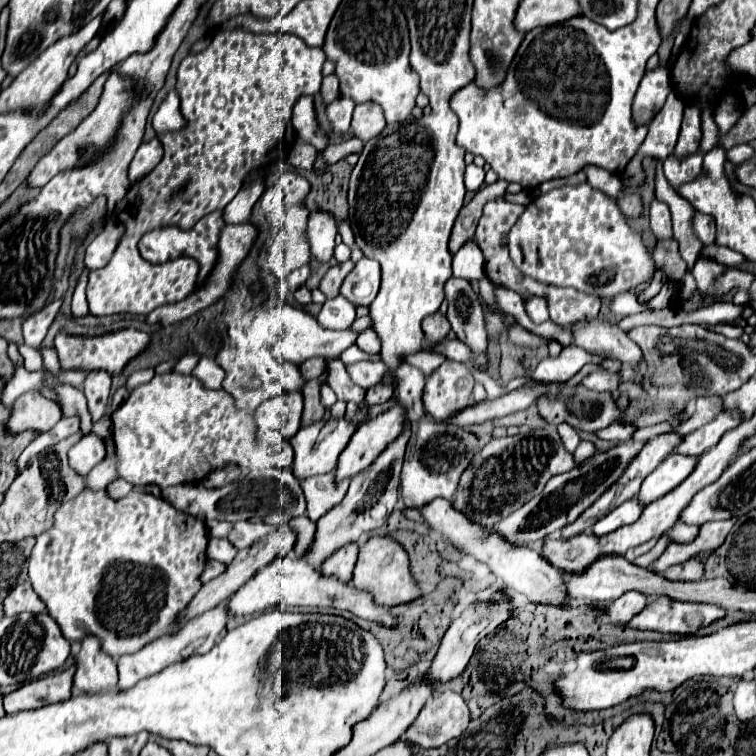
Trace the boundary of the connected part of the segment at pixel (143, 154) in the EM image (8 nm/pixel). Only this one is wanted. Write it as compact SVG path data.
M155 143L155 145L141 145L129 165L129 181L137 183L139 179L143 179L163 157L163 145Z

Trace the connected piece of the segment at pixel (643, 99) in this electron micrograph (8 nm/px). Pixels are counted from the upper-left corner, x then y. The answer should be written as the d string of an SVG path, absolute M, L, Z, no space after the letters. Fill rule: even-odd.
M657 67L653 71L647 71L635 95L633 121L639 125L649 125L665 105L665 99L671 89L673 85L667 67Z

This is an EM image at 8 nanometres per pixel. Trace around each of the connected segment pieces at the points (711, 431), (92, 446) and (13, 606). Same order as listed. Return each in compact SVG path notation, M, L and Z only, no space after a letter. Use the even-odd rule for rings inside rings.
M723 411L711 421L707 423L705 427L697 429L695 433L691 435L685 435L683 439L683 447L679 449L679 453L691 453L691 455L701 455L703 451L707 451L709 447L717 445L719 439L735 429L739 423L735 423L735 419L731 419L731 415L723 415Z
M87 433L75 443L69 451L69 465L79 473L87 475L101 459L105 457L105 445L103 439L95 433Z
M31 583L17 585L5 599L5 615L19 615L23 611L43 613L45 609L45 603L35 595Z

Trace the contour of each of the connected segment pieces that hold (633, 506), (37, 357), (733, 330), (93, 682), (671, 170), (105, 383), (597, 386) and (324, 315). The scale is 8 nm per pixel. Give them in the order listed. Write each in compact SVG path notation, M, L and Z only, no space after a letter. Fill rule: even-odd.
M631 497L629 501L621 503L615 511L611 511L603 519L599 519L599 523L593 525L593 533L595 535L605 535L605 533L615 531L617 527L635 523L639 519L639 515L643 513L643 509L645 509L645 505L639 501L639 497Z
M21 343L21 345L19 345L19 353L23 355L23 359L25 359L25 367L27 367L29 371L45 369L45 367L43 367L43 361L41 361L41 353L39 353L37 349L31 349L29 345Z
M706 325L708 329L711 329L711 331L715 331L716 333L721 333L725 335L725 337L729 337L731 339L739 338L744 334L744 329L737 326L732 325L717 325L717 326L711 326Z
M87 635L81 639L81 649L75 655L75 667L75 685L85 693L115 689L115 659L101 649L101 641L95 635Z
M695 153L695 155L689 155L689 157L667 157L663 161L663 171L665 171L665 177L669 181L669 185L673 189L679 189L683 183L689 183L697 177L701 177L703 173L703 155L701 153Z
M103 369L97 371L89 371L83 391L89 403L89 413L93 417L93 421L99 421L103 415L109 415L111 409L107 405L109 399L109 387L111 387L111 375Z
M603 361L601 363L603 369L601 371L593 371L591 375L587 375L583 379L583 385L591 391L615 391L619 385L617 379L617 371L621 369L621 363L613 363L613 361Z
M343 295L327 299L317 315L317 321L327 329L349 329L355 319L355 305L351 305Z

